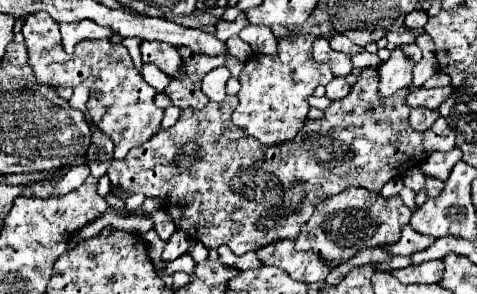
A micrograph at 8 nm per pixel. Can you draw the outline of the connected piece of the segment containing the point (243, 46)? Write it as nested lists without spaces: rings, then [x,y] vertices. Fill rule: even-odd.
[[[229,39],[227,47],[229,47],[229,55],[233,55],[233,57],[237,57],[241,61],[247,61],[247,57],[253,53],[249,43],[245,43],[241,39]]]

